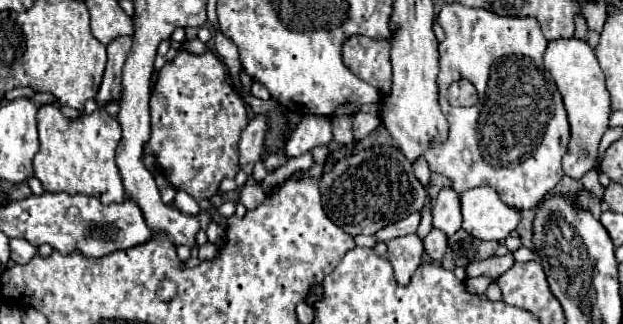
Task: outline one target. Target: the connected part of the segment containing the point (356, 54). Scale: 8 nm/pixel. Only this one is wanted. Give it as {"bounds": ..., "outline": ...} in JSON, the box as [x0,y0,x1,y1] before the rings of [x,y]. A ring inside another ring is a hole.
{"bounds":[343,36,391,96],"outline":[[[353,36],[343,46],[343,62],[361,80],[377,86],[381,96],[391,94],[391,40]]]}

